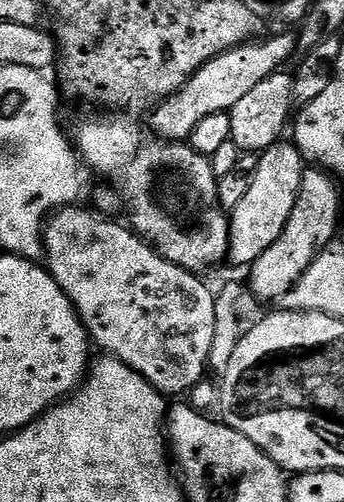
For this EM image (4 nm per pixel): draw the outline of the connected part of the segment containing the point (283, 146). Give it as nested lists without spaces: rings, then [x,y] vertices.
[[[279,141],[272,144],[268,150],[257,156],[258,164],[254,167],[254,175],[249,176],[250,188],[244,193],[240,205],[229,212],[230,220],[230,249],[229,262],[234,262],[242,269],[249,268],[255,263],[284,233],[284,225],[288,225],[288,216],[292,213],[292,205],[296,205],[296,193],[300,193],[300,177],[304,170],[304,160],[298,148],[290,141]]]

